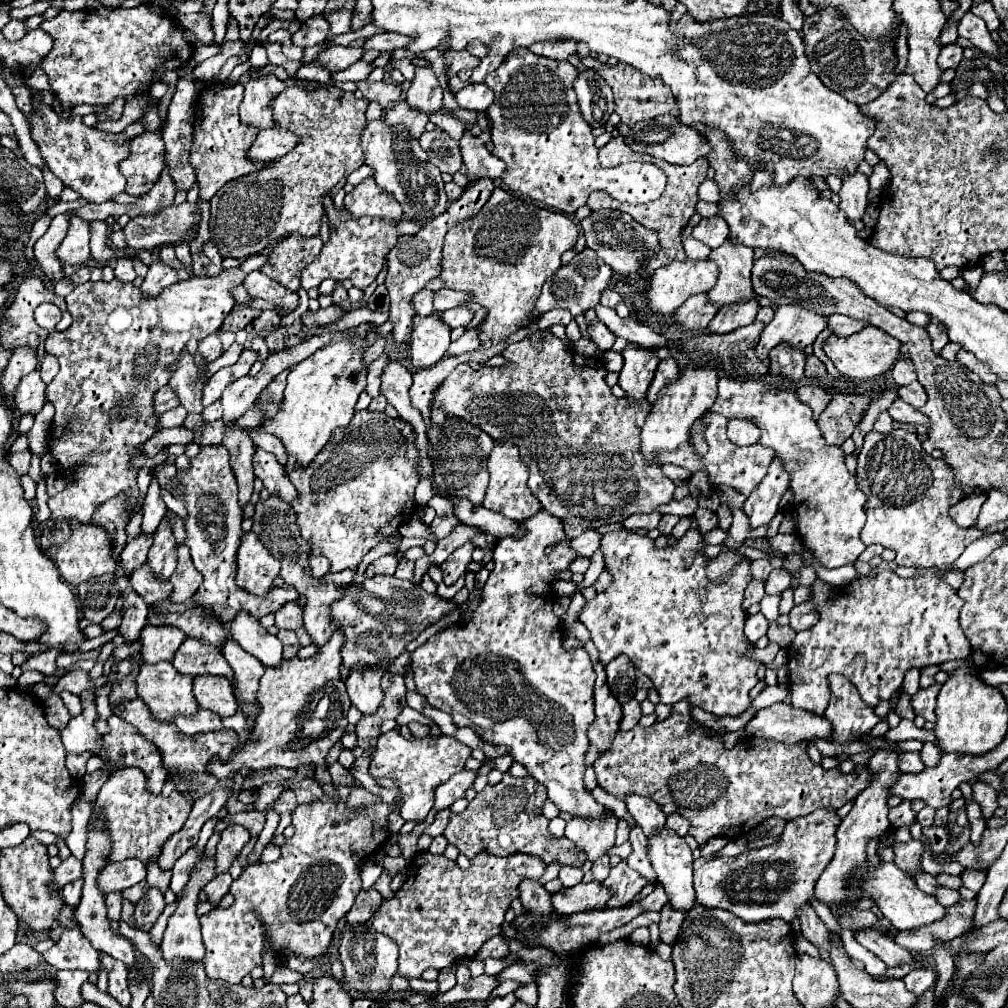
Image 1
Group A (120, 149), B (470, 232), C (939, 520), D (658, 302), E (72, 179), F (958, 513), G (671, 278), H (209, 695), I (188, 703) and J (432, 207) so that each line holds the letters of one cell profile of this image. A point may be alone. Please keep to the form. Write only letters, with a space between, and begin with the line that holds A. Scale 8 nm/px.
A E
B
C
D G
F
H
I
J

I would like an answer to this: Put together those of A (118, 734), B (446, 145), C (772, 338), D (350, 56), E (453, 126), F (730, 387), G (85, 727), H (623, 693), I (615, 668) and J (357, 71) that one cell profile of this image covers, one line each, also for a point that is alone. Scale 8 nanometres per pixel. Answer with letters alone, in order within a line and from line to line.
A
B
C
D
E
F
G
H I
J

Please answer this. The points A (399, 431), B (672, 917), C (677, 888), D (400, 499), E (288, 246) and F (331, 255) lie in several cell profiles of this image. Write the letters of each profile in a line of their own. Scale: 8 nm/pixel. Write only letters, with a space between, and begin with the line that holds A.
A D
B
C
E
F

